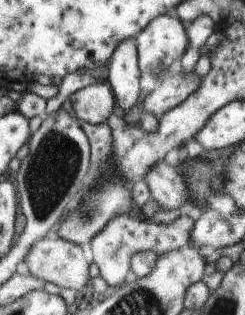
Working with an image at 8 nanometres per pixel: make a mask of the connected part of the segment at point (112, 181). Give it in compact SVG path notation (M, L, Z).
M69 97L62 104L62 109L69 114L70 117L75 118L85 134L90 150L90 170L91 178L84 181L81 186L81 191L78 193L76 202L72 203L65 213L59 218L57 226L55 226L54 236L66 239L68 242L75 242L76 245L90 244L97 234L101 233L106 228L107 222L111 222L113 218L119 216L127 216L127 218L137 218L137 220L145 220L143 213L139 210L139 206L135 206L131 202L131 188L130 183L125 182L121 178L121 174L117 176L111 166L111 158L115 158L112 149L112 136L109 126L105 123L93 125L83 120L79 120L75 116L71 108Z

